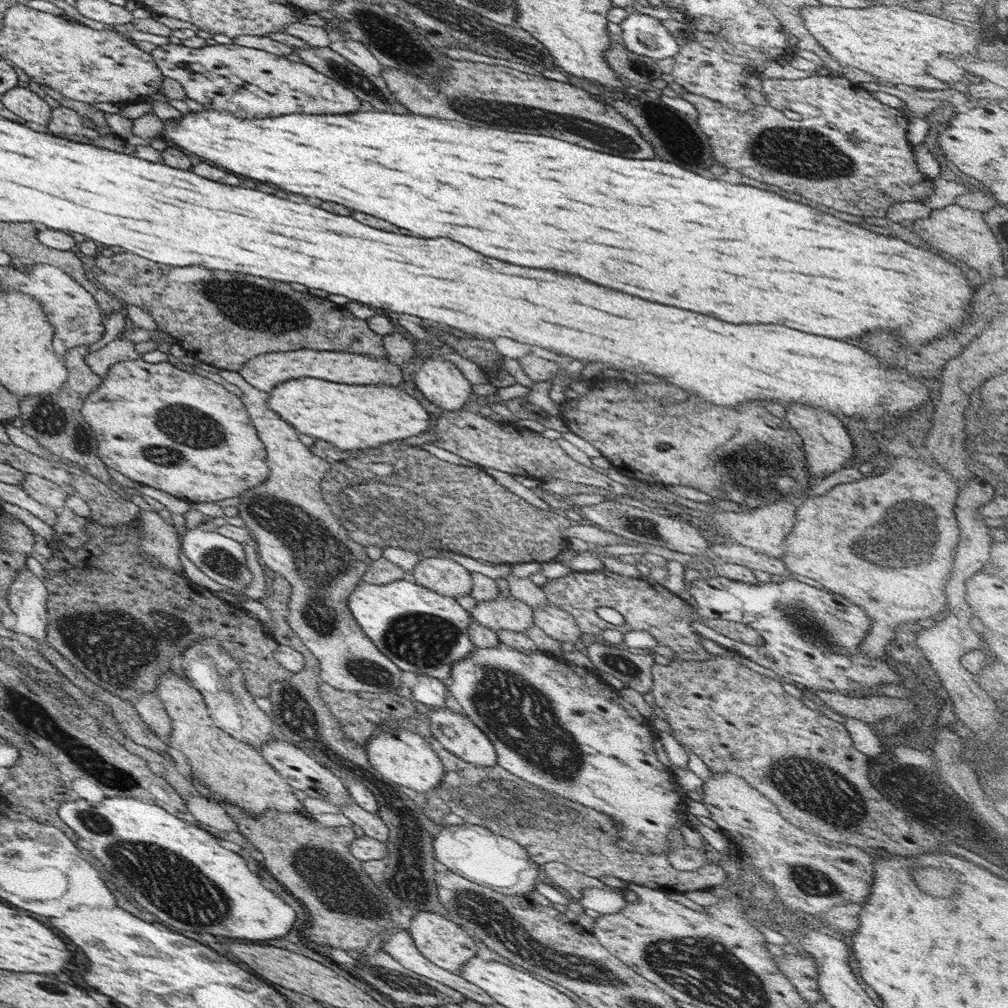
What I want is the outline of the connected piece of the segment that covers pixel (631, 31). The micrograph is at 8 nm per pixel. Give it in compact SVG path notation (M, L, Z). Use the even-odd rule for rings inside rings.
M629 13L620 26L621 42L634 54L652 58L654 61L663 61L670 56L674 57L679 51L679 43L658 18Z

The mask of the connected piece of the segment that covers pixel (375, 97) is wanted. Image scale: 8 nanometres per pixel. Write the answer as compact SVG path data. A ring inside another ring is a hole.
M306 47L306 48L294 48L293 54L296 54L302 63L311 66L316 69L320 74L328 76L342 84L342 86L348 87L356 96L362 101L370 102L376 110L384 110L384 112L398 112L398 114L404 114L408 110L404 110L400 103L396 99L394 94L390 93L385 80L378 76L372 76L368 72L364 72L361 68L358 68L355 64L352 64L349 60L346 60L344 56L338 54L336 51L330 49L330 47Z

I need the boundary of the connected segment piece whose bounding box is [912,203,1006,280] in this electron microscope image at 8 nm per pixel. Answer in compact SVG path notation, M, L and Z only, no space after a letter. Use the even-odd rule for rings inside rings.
M950 204L946 208L932 209L927 218L913 220L912 232L918 234L928 246L938 250L940 254L948 254L954 260L964 262L966 266L974 268L978 274L982 274L984 280L1002 278L1006 276L1004 262L1002 262L1002 249L998 244L994 233L985 220L985 210L966 210L958 204Z

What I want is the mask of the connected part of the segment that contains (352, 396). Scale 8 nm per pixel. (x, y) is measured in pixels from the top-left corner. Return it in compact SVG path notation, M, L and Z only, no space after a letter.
M300 378L270 390L267 404L298 432L321 438L340 450L355 452L412 438L430 426L428 410L401 386L344 385L318 378Z

